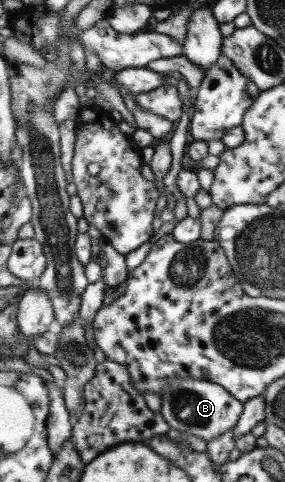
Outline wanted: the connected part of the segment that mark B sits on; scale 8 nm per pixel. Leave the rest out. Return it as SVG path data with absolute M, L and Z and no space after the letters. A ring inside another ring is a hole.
M178 377L165 387L161 397L161 412L173 429L197 435L209 442L234 429L243 414L244 404L223 385L193 377Z

